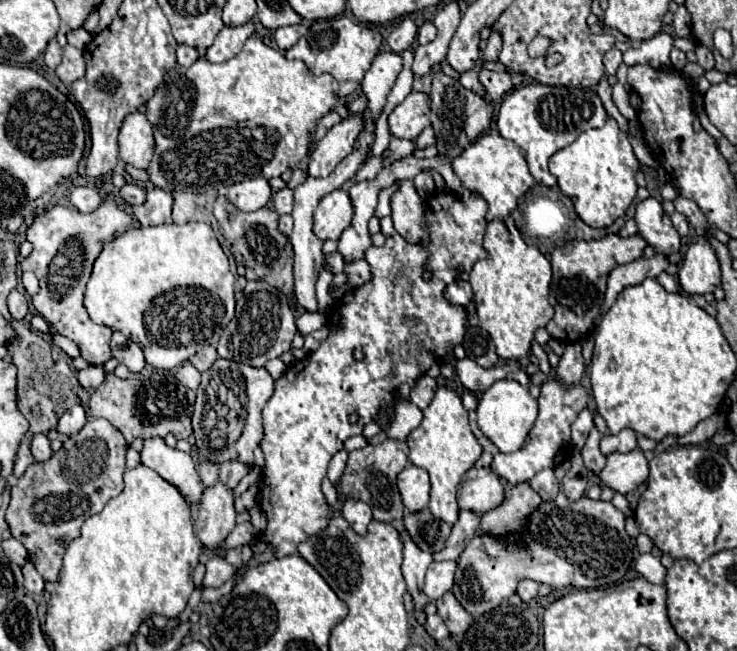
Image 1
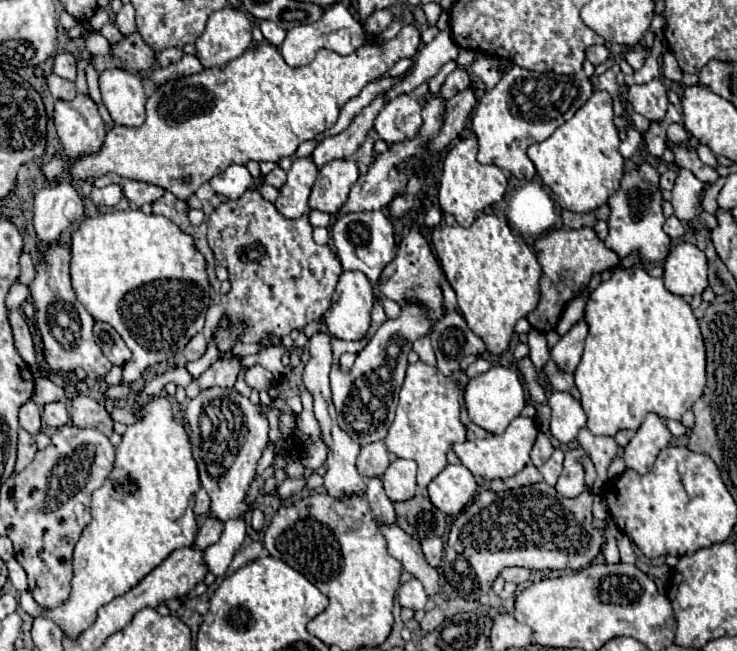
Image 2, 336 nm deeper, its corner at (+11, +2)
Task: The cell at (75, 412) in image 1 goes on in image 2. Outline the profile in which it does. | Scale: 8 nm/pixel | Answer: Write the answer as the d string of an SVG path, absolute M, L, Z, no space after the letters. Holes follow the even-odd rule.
M54 401L54 403L46 403L44 405L44 411L42 411L42 419L48 427L62 427L70 421L68 417L68 411L66 411L66 405L62 401Z

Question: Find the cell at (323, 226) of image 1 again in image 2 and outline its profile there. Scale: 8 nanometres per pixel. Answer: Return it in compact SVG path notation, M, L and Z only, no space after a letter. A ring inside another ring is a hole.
M334 159L326 163L316 177L310 193L310 207L324 213L336 213L348 199L352 185L358 179L358 167L352 159Z

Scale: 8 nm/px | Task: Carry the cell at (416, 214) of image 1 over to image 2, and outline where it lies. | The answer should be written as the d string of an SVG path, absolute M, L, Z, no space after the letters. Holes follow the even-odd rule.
M406 305L402 307L402 315L398 319L386 319L378 327L378 331L370 337L368 345L356 353L354 365L348 373L344 373L338 363L334 363L330 371L330 387L332 387L332 401L338 411L338 425L356 443L368 445L374 441L382 441L386 437L388 427L392 425L394 419L400 387L404 383L404 373L408 367L408 353L412 349L412 343L418 337L432 333L432 329L434 321L428 319L422 307Z

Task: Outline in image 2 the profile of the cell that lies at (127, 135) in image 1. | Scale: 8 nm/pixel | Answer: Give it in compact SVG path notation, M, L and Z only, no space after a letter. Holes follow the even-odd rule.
M104 69L100 73L100 91L116 125L138 127L144 123L146 93L140 75L124 69Z

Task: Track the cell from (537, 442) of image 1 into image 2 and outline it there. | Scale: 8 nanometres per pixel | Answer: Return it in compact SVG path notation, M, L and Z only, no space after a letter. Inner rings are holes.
M516 417L502 435L488 435L484 439L474 439L474 441L464 441L464 443L454 443L452 451L458 455L464 467L470 469L470 473L476 477L482 477L486 481L492 479L506 479L522 471L530 463L530 449L536 441L538 427L534 419L528 417Z

